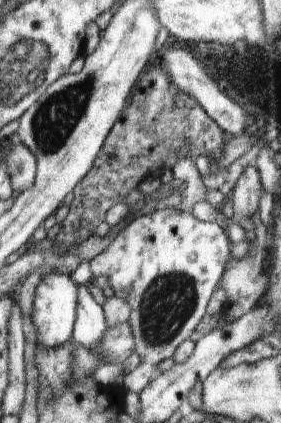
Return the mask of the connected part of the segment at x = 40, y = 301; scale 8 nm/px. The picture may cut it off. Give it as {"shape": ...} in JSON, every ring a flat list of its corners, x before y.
{"shape":[[50,273,36,286,31,313,35,335,32,335,30,339,37,347,42,345,49,350,63,346,71,340,76,319,77,285,69,275]]}

